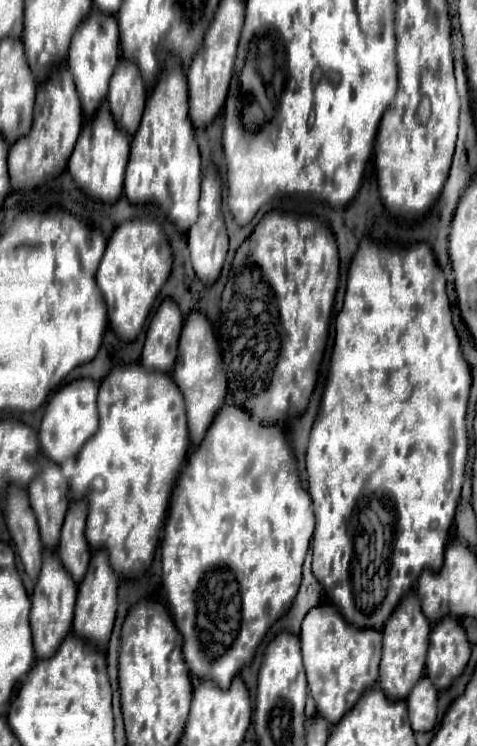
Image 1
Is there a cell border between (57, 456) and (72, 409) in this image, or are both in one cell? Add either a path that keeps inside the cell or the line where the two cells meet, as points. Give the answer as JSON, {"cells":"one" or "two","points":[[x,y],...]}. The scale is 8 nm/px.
{"cells":"one","points":[[64,433]]}

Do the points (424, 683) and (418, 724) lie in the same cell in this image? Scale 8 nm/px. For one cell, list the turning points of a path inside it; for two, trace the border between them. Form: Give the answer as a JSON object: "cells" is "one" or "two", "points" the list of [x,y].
{"cells":"one","points":[[415,702]]}

